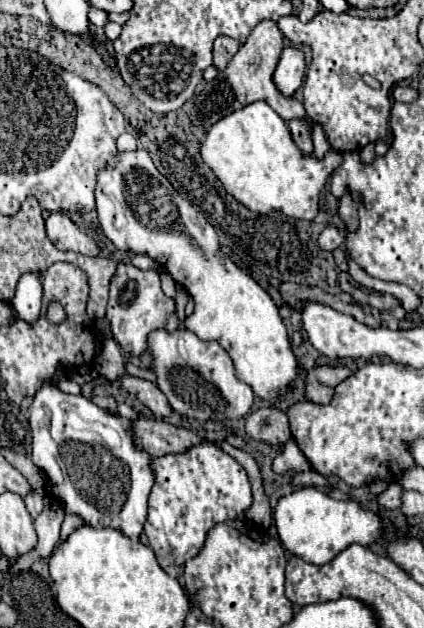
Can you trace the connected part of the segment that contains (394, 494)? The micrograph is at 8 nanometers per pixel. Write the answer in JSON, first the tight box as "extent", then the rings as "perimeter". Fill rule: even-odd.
{"extent":[376,484,404,510],"perimeter":[[[390,484],[386,492],[382,492],[382,494],[376,496],[376,502],[378,502],[380,506],[384,506],[386,510],[394,510],[394,508],[398,508],[398,504],[400,504],[400,494],[402,494],[402,492],[404,492],[402,486]]]}

